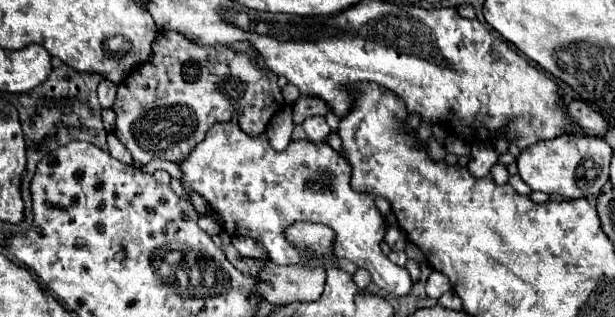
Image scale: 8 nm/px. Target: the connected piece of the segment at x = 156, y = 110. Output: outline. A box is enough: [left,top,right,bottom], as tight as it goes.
[112,32,286,166]

